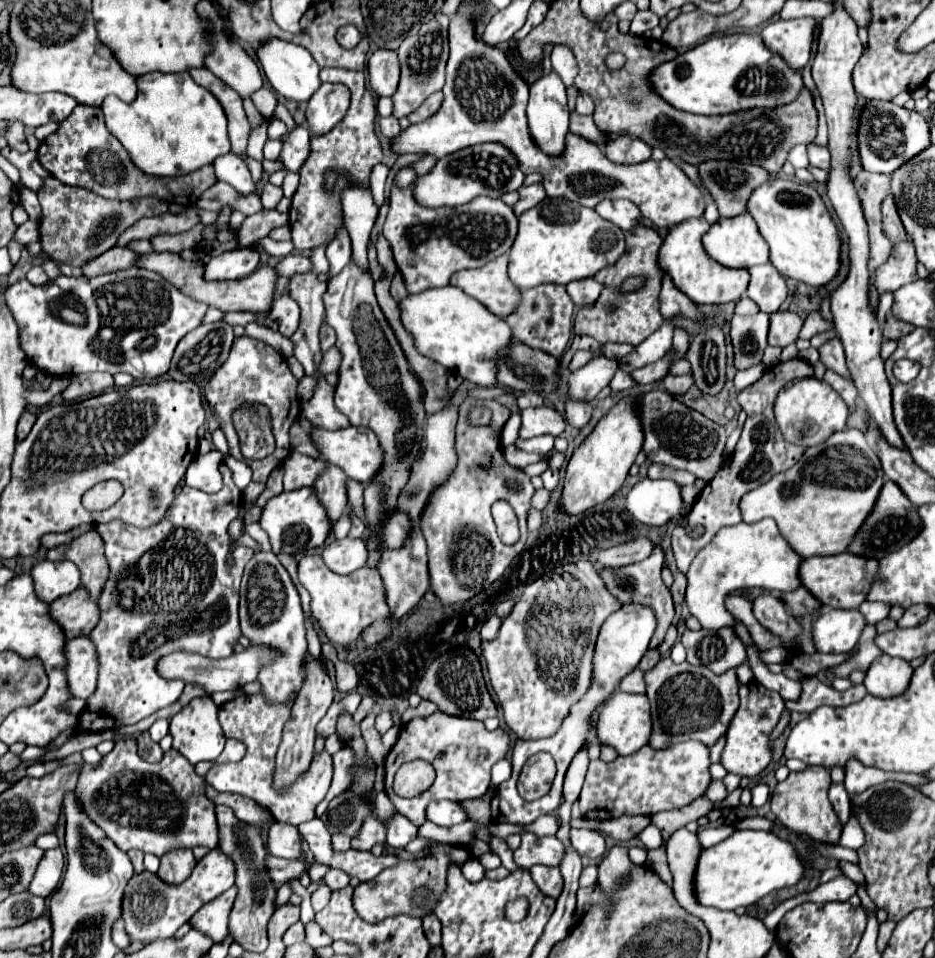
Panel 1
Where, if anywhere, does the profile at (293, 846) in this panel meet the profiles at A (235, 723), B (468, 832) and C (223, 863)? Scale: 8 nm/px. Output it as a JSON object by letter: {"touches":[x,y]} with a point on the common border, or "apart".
{"A":{"touches":[285,822]},"B":"apart","C":"apart"}

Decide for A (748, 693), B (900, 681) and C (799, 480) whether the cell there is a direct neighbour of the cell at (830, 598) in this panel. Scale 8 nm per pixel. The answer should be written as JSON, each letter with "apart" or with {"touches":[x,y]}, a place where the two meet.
{"A":"apart","B":"apart","C":{"touches":[825,554]}}

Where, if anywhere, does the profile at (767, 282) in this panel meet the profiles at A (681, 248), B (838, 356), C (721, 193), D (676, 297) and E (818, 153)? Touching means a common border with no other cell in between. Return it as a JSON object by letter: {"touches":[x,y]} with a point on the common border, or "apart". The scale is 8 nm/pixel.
{"A":{"touches":[748,283]},"B":"apart","C":"apart","D":"apart","E":"apart"}

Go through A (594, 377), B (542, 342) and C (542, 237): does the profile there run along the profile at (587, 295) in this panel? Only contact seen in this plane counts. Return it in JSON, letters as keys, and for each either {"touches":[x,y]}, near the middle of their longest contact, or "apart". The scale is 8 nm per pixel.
{"A":"apart","B":{"touches":[570,297]},"C":{"touches":[579,278]}}

